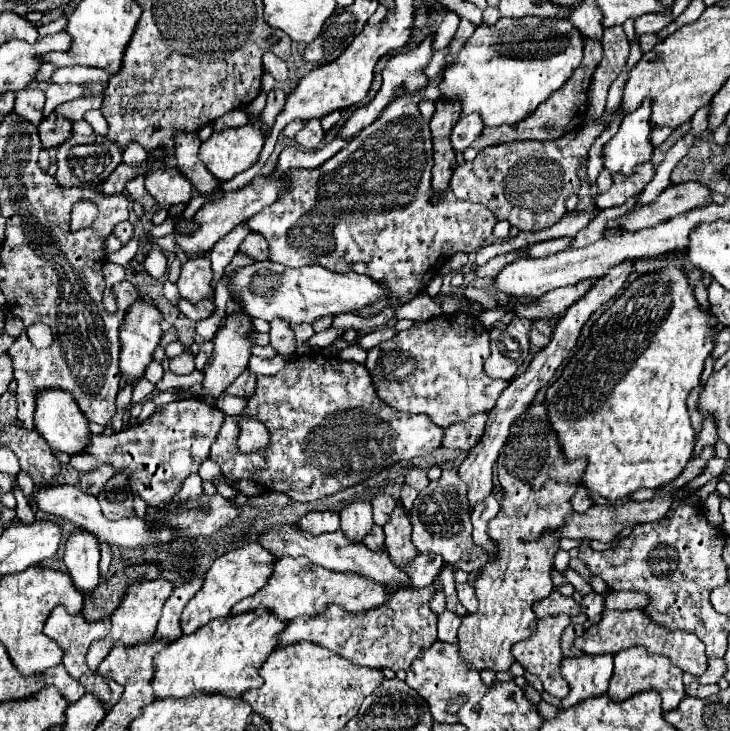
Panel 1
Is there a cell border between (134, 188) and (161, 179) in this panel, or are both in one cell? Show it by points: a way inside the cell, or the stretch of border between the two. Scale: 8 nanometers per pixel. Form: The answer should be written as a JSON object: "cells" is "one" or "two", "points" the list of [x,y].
{"cells":"two","points":[[145,175],[146,190],[148,191],[148,194],[151,194],[156,199],[157,206]]}

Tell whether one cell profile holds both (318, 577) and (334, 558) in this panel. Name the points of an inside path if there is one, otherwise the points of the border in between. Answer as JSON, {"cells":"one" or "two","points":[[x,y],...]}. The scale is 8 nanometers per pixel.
{"cells":"two","points":[[276,558],[306,557],[310,562],[332,572],[359,574],[364,578],[369,578],[372,582],[377,582],[385,589],[394,589]]}

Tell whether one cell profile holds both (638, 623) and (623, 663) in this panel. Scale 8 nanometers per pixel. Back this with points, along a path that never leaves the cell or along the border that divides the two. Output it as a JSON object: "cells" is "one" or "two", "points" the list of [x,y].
{"cells":"two","points":[[613,657],[622,650],[644,646],[648,652],[661,654],[669,658],[672,664],[678,666],[683,673]]}

